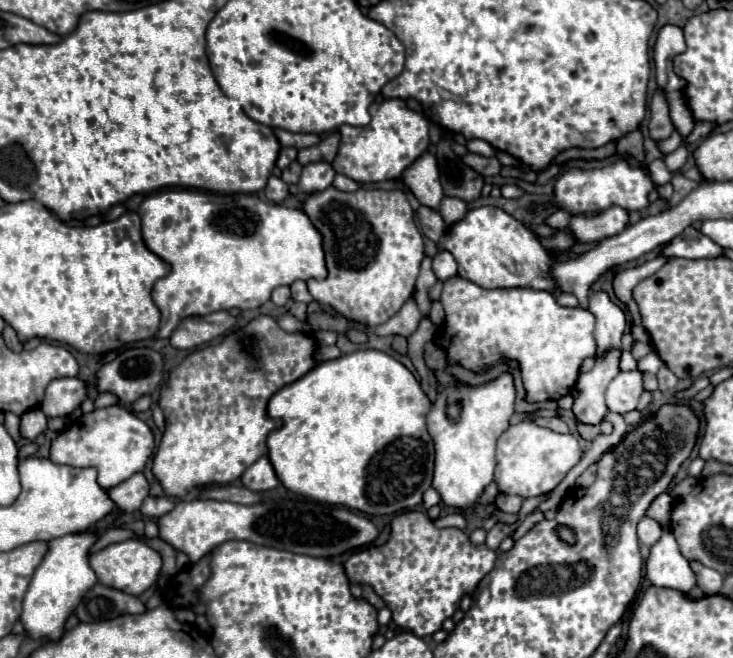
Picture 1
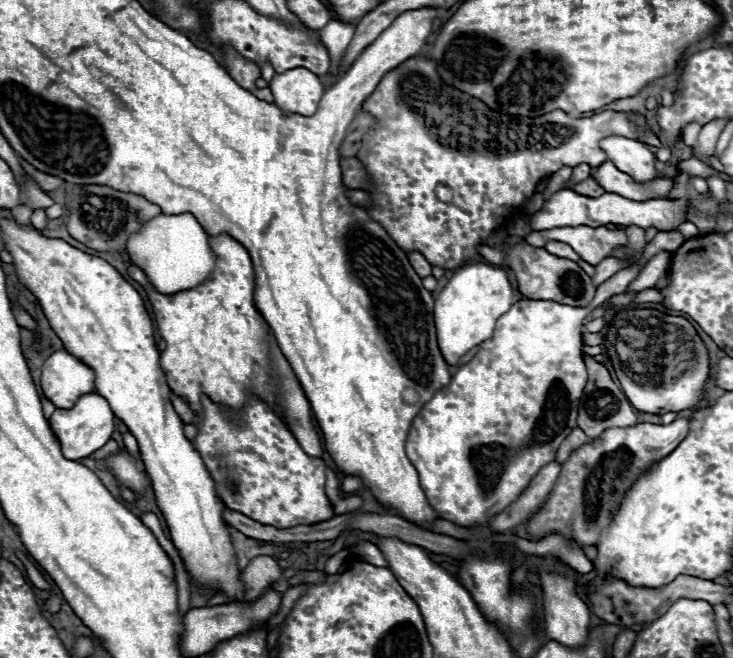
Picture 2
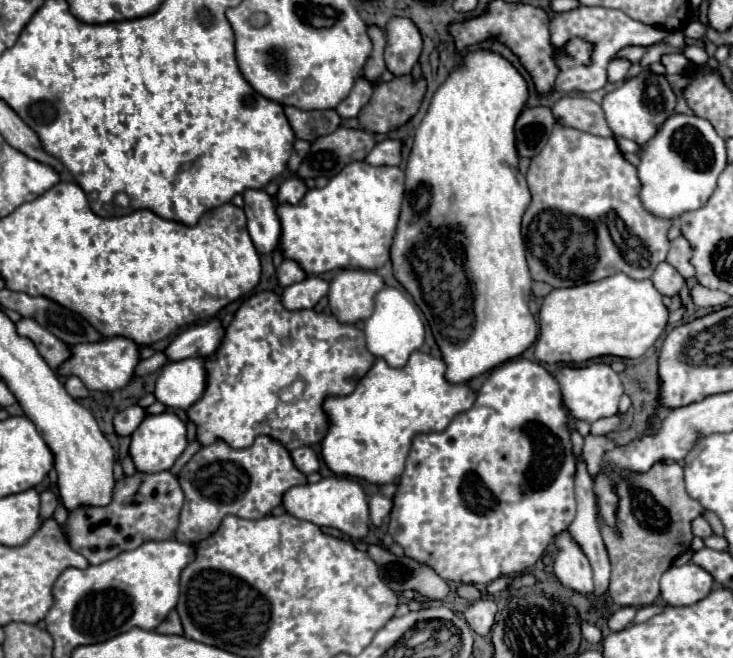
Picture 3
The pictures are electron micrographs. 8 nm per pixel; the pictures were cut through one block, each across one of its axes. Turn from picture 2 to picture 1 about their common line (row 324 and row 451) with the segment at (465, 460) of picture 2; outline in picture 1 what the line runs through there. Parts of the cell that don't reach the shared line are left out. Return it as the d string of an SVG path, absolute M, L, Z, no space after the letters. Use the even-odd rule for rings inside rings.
M520 422L510 426L496 442L496 470L494 482L502 494L532 498L552 492L564 476L580 462L582 448L572 434L558 434L534 422Z

